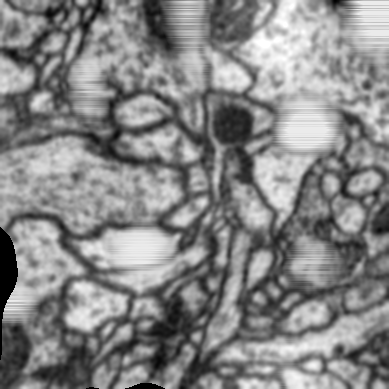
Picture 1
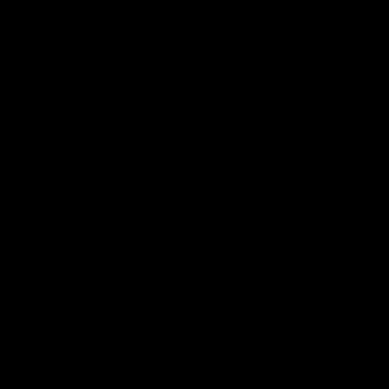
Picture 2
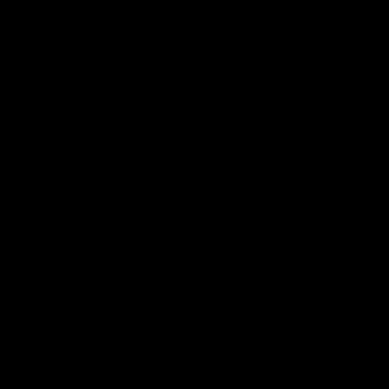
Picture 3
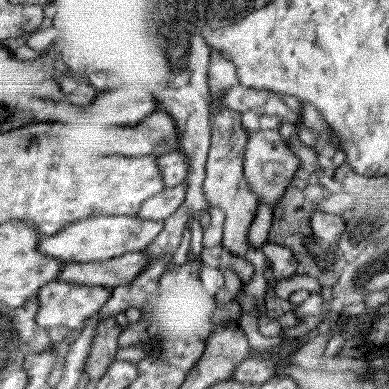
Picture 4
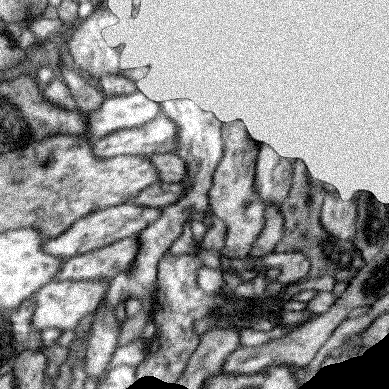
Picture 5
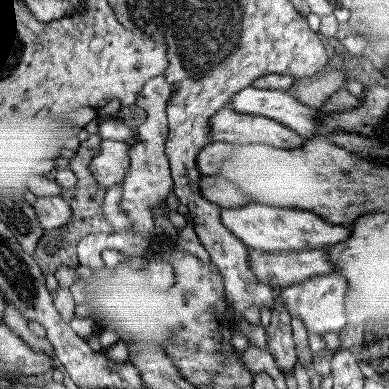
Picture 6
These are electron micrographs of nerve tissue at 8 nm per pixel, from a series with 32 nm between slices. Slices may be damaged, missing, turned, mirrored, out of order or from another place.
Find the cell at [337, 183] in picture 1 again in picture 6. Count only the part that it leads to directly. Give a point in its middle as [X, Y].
[64, 177]

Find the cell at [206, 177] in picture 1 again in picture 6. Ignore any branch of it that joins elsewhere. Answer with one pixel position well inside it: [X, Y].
[208, 161]

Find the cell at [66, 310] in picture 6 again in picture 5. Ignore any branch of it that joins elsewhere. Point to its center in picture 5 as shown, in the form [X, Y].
[318, 305]

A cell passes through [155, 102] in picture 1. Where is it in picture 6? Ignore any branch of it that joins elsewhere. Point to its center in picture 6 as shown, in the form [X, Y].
[276, 105]

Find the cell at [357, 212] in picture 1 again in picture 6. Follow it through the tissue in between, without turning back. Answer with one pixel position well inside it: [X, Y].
[51, 211]

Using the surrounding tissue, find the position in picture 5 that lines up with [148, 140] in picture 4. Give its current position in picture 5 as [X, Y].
[150, 140]

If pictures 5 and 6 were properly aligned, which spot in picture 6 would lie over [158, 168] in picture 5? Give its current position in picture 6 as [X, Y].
[216, 160]

